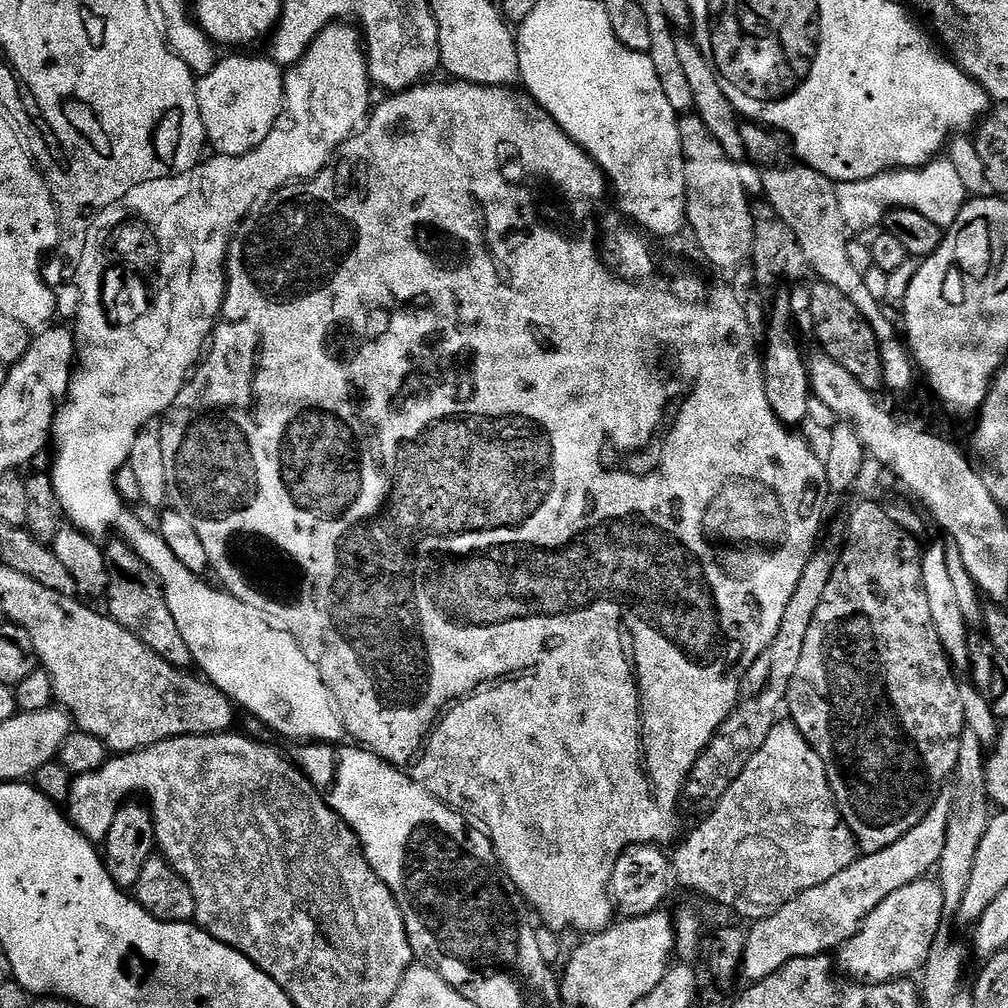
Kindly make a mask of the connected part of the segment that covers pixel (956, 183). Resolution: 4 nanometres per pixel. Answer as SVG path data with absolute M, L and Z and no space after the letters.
M947 158L933 159L919 168L889 170L869 180L836 184L836 193L838 207L842 209L842 218L846 218L846 222L853 229L860 228L867 222L868 208L883 209L885 206L891 206L918 210L918 214L926 214L930 222L947 230L954 218L958 218L962 206L970 196L958 178L958 171Z

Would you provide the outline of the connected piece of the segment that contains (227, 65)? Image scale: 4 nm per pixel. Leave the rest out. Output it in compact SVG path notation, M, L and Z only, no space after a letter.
M228 56L225 60L217 59L214 67L197 79L198 110L213 153L244 156L266 142L270 130L274 130L278 118L284 113L285 75L285 69L270 58Z

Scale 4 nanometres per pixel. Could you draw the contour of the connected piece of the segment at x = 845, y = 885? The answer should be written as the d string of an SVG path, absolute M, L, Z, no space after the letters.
M941 798L937 800L936 805L934 805L926 816L922 818L922 822L918 822L918 826L914 826L914 830L902 834L902 838L898 838L898 842L894 842L884 850L861 855L853 864L846 866L846 870L842 870L842 874L834 874L834 878L830 878L830 882L822 882L822 886L814 886L814 890L806 890L802 894L798 894L793 897L790 902L786 902L786 904L782 906L782 910L778 910L773 916L767 916L764 920L755 921L755 923L747 929L748 941L746 942L746 954L744 955L744 966L742 969L742 976L745 976L745 981L755 982L762 978L770 978L770 974L774 974L778 969L784 966L786 962L790 962L799 956L822 956L831 953L833 950L839 949L841 944L847 942L847 940L860 929L860 925L864 923L865 918L867 918L882 902L886 902L886 898L890 898L890 894L894 894L894 890L902 890L902 886L910 886L910 882L925 879L925 877L931 873L928 871L930 871L931 868L935 869L937 865L939 865L942 854L944 853L944 847L949 843L948 819L950 818L951 813L952 806L947 799Z

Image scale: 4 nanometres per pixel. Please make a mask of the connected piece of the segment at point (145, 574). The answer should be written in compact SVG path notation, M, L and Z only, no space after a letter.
M116 538L112 545L104 548L104 557L112 573L108 577L107 615L112 617L118 626L130 630L134 638L138 638L154 654L158 654L170 666L185 670L193 667L194 661L190 654L190 646L182 639L174 614L170 614L170 606L166 606L164 586L156 579L150 569L144 567L134 549L123 539Z

